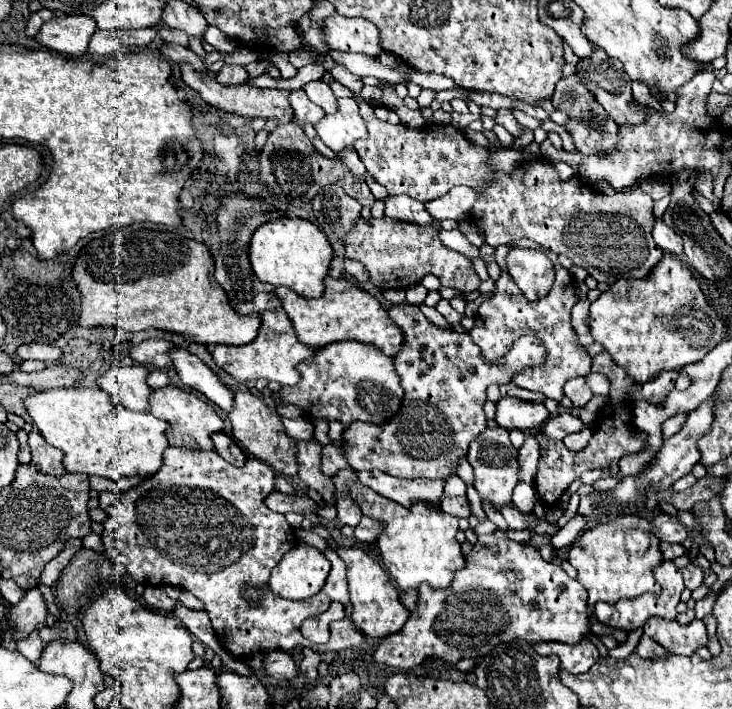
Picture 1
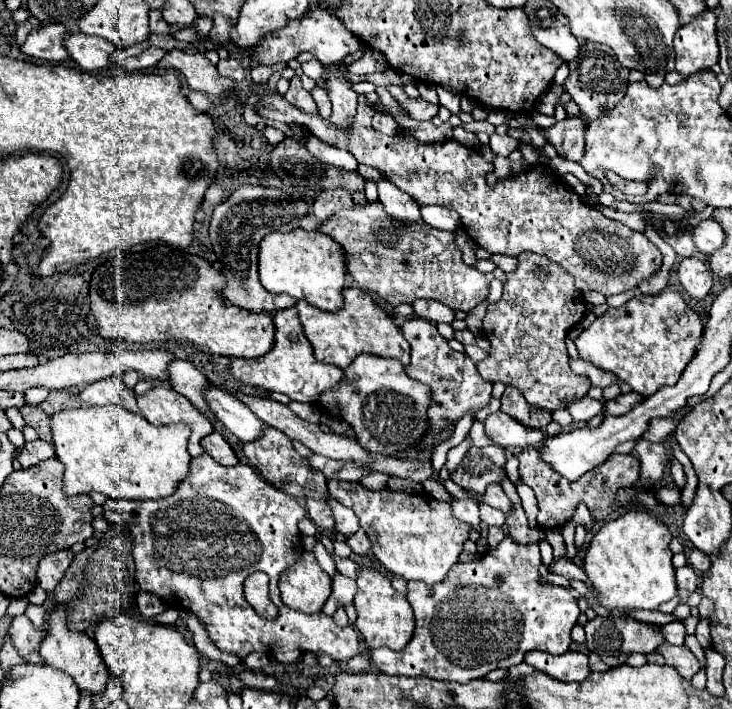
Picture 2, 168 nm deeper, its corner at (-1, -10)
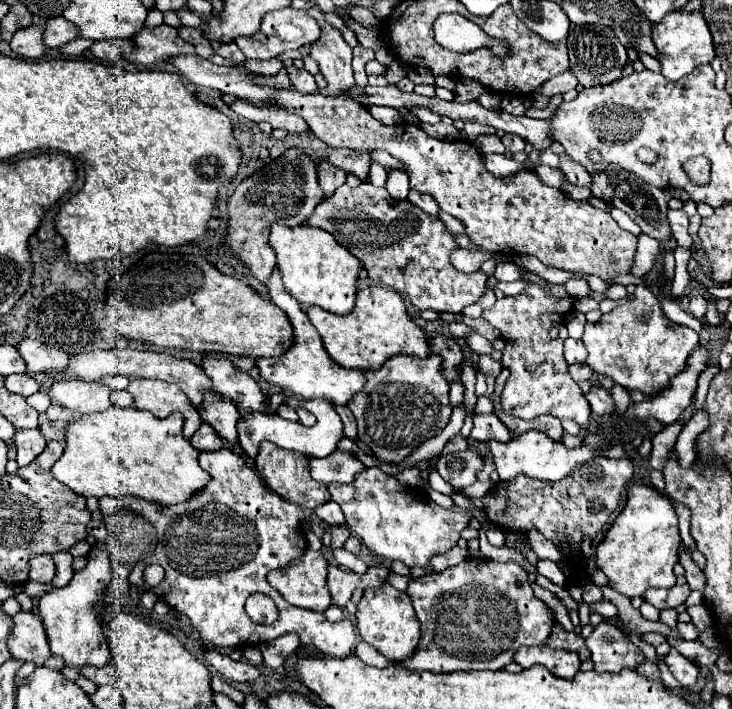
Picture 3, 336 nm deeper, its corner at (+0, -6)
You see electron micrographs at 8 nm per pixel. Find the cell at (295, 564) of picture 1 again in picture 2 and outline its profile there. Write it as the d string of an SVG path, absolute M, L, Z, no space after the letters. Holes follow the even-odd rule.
M302 553L278 581L284 605L302 613L318 613L330 597L332 579L318 567L312 553Z

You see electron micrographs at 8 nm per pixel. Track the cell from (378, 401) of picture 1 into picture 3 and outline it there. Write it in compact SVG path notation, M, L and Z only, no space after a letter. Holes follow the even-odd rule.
M411 355L391 357L381 369L365 371L365 387L349 401L359 425L359 439L367 443L375 457L401 463L421 443L441 433L449 423L449 381L441 375L441 357L431 355L425 359Z

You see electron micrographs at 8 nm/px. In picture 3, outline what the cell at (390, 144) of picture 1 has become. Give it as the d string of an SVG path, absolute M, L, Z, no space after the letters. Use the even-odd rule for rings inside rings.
M179 55L169 59L169 63L173 63L177 67L177 71L191 83L195 85L203 85L203 87L213 87L219 89L221 93L229 93L241 99L247 99L255 105L263 105L267 101L273 101L279 107L285 107L289 111L295 109L295 113L299 113L309 129L321 139L325 141L329 147L349 147L349 149L383 149L387 153L391 153L393 157L401 159L405 163L405 171L411 179L411 189L415 191L423 191L429 193L441 207L441 211L453 215L455 219L459 219L465 227L465 235L471 239L471 243L477 247L475 251L469 249L455 249L449 259L453 263L453 267L457 271L469 273L469 267L479 269L481 263L485 259L489 259L493 253L525 253L525 255L535 255L541 263L545 263L547 267L557 267L557 269L565 269L571 273L587 273L587 275L597 275L603 281L613 281L617 275L625 275L631 271L633 265L633 255L635 255L635 245L637 245L637 237L623 231L613 217L607 211L595 209L591 203L587 201L573 201L569 197L565 197L565 193L561 189L555 187L547 187L535 171L527 171L521 169L517 175L511 177L495 177L491 175L481 159L481 153L477 151L477 147L473 147L467 141L455 139L455 141L443 141L443 139L435 139L429 137L421 127L417 125L409 125L409 123L399 123L399 125L381 125L377 119L371 117L371 113L361 107L359 103L355 103L349 97L333 97L333 95L323 95L321 91L313 93L313 95L301 95L299 91L287 91L287 89L271 89L271 87L259 87L251 81L251 71L247 69L239 69L239 67L219 67L215 63L211 63L209 59L203 59L199 55Z

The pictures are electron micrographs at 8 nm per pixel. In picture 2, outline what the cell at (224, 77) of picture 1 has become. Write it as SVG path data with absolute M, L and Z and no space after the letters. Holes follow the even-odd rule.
M230 57L230 59L226 59L226 61L220 59L220 63L216 65L216 69L218 69L218 73L220 73L222 77L234 79L236 83L242 83L242 81L246 79L246 69L244 69L242 61L236 59L236 57Z

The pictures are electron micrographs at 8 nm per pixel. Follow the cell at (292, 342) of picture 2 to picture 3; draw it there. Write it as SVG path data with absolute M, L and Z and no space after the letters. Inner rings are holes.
M277 267L273 269L273 275L269 277L267 289L269 289L271 301L289 315L289 319L293 323L293 329L295 329L295 343L281 357L257 359L257 369L259 369L261 377L265 381L285 389L285 391L291 391L299 399L325 399L325 401L329 401L333 405L347 405L349 399L353 399L353 395L357 391L361 391L361 387L365 385L363 371L359 371L359 369L345 369L345 367L337 365L329 357L329 353L323 347L323 341L321 341L319 333L311 325L309 317L301 311L301 305L285 291L285 287L281 283L281 273L277 271Z

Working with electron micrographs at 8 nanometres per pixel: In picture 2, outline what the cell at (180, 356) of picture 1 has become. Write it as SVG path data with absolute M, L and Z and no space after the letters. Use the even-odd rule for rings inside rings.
M206 383L206 387L202 387L202 397L206 397L208 407L212 409L212 413L222 421L222 425L234 435L238 437L242 443L254 441L258 439L258 435L262 435L262 427L266 423L262 423L248 407L244 407L244 403L234 397L232 393L226 393L218 387L214 387L212 383Z

